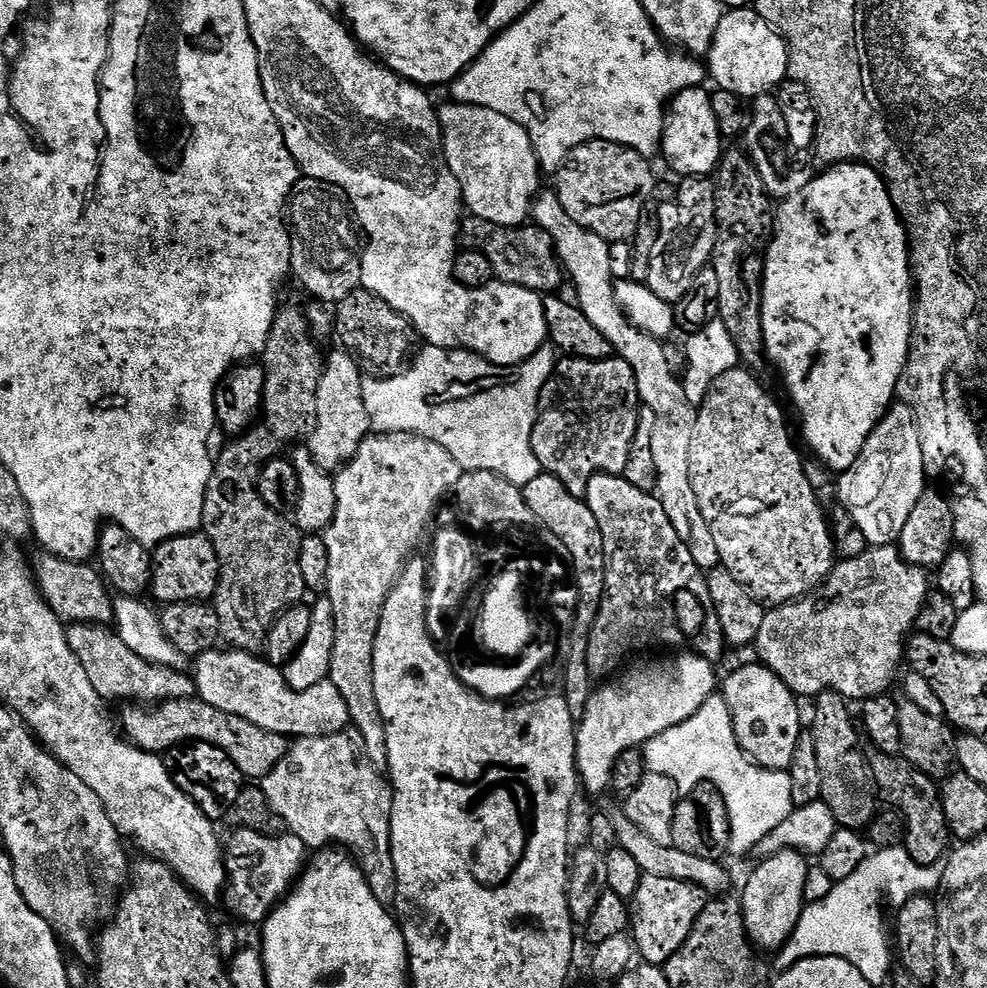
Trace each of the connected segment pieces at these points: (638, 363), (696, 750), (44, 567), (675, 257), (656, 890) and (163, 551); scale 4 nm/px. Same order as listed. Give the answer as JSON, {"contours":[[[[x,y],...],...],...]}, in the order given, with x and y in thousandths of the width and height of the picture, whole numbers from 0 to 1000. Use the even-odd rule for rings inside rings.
{"contours":[[[[559,192],[548,193],[543,199],[539,205],[537,223],[542,230],[555,235],[563,246],[563,257],[567,260],[574,282],[578,287],[580,283],[584,290],[586,310],[594,322],[606,330],[614,346],[618,346],[621,357],[632,364],[634,370],[638,370],[649,410],[656,416],[657,413],[661,416],[659,456],[663,460],[663,472],[667,475],[664,501],[671,508],[671,516],[675,516],[675,524],[679,524],[683,536],[687,536],[687,545],[699,557],[702,572],[712,577],[730,574],[723,540],[715,524],[711,524],[711,516],[707,516],[707,504],[703,504],[703,492],[699,488],[699,443],[703,443],[707,413],[695,403],[692,384],[681,373],[679,366],[675,366],[674,349],[659,338],[646,334],[646,330],[638,327],[628,312],[624,304],[624,287],[620,283],[621,248],[606,237],[586,229],[586,225],[573,217],[573,209],[569,209]]],[[[733,703],[720,704],[695,731],[664,745],[651,754],[650,760],[653,778],[679,787],[690,807],[697,806],[711,793],[722,794],[729,801],[740,824],[743,867],[761,863],[784,836],[796,832],[802,823],[798,782],[773,777],[754,762],[744,743],[744,731]]],[[[41,561],[34,567],[34,586],[41,593],[46,609],[59,621],[66,633],[99,632],[109,634],[116,628],[116,603],[104,582],[92,570],[64,567],[58,563]]],[[[706,176],[688,183],[683,212],[685,211],[685,240],[681,252],[672,259],[666,258],[659,269],[655,284],[657,291],[667,302],[684,310],[699,294],[699,285],[712,271],[718,270],[725,252],[727,225],[725,224],[725,187],[716,177]]],[[[649,886],[644,906],[638,911],[638,946],[644,956],[647,971],[655,976],[672,978],[699,949],[707,925],[717,916],[718,904],[705,895],[696,895],[683,889],[663,889]]],[[[206,537],[177,543],[158,552],[154,559],[152,603],[155,608],[162,607],[163,612],[194,607],[211,609],[219,602],[222,584],[221,561],[217,561],[217,553]]]]}

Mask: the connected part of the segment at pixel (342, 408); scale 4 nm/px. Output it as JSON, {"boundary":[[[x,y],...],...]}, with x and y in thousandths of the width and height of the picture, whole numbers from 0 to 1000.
{"boundary":[[[339,355],[331,357],[328,365],[328,378],[322,387],[322,431],[310,446],[318,468],[322,468],[322,472],[333,480],[343,478],[356,468],[377,433],[367,403],[367,387],[370,384],[367,373],[356,358]]]}

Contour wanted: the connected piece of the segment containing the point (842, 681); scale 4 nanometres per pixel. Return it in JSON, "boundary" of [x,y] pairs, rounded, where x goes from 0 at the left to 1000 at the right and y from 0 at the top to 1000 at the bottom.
{"boundary":[[[881,553],[871,563],[852,566],[826,599],[799,611],[779,614],[772,626],[764,659],[770,663],[769,671],[788,682],[807,705],[826,706],[833,700],[848,700],[860,711],[874,711],[883,704],[895,704],[901,699],[912,672],[914,676],[917,671],[920,645],[928,636],[928,627],[941,598],[941,580],[920,570],[911,554]]]}

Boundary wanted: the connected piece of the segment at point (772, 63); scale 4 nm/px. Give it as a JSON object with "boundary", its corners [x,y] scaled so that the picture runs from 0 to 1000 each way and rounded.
{"boundary":[[[765,7],[743,8],[735,11],[727,22],[727,30],[721,39],[721,50],[715,58],[715,73],[722,81],[722,86],[732,91],[740,91],[740,95],[748,95],[755,99],[765,99],[781,94],[782,89],[789,87],[798,77],[798,47],[793,36],[781,28],[777,22],[766,13]]]}

